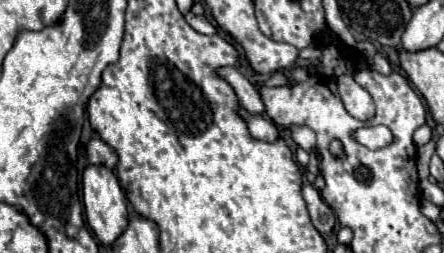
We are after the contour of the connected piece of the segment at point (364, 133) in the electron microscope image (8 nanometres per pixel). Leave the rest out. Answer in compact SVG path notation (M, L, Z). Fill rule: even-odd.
M384 125L360 128L355 131L354 136L357 142L371 148L371 150L385 148L385 146L389 146L393 142L393 134Z

